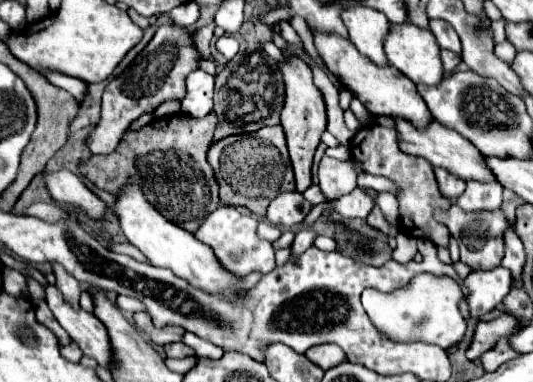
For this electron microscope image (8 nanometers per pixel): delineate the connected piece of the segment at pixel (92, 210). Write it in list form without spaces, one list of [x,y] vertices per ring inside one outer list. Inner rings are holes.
[[[66,169],[56,173],[44,173],[44,181],[50,195],[58,203],[82,209],[92,219],[100,219],[102,211],[106,211],[106,205],[82,183],[82,179]]]

